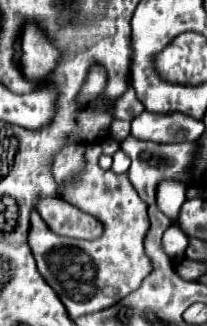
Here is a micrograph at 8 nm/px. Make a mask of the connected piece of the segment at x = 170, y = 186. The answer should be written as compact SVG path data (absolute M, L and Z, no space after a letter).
M162 181L158 185L158 207L172 219L178 219L178 211L184 203L184 195L186 195L186 185L182 183L174 183L174 181Z

